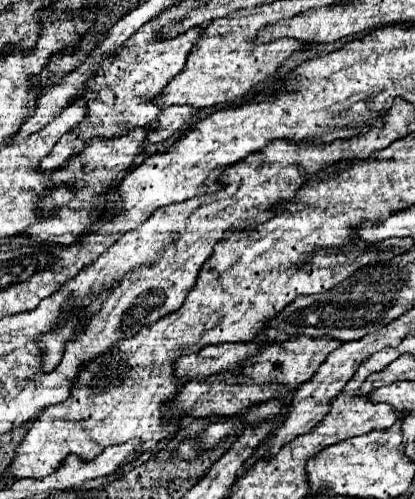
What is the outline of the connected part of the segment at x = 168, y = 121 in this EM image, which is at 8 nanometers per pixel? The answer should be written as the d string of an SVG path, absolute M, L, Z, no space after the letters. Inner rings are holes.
M167 107L161 111L161 115L157 117L155 123L149 125L149 137L147 143L159 143L159 141L167 141L173 135L183 135L185 129L189 129L187 121L197 113L195 107Z

